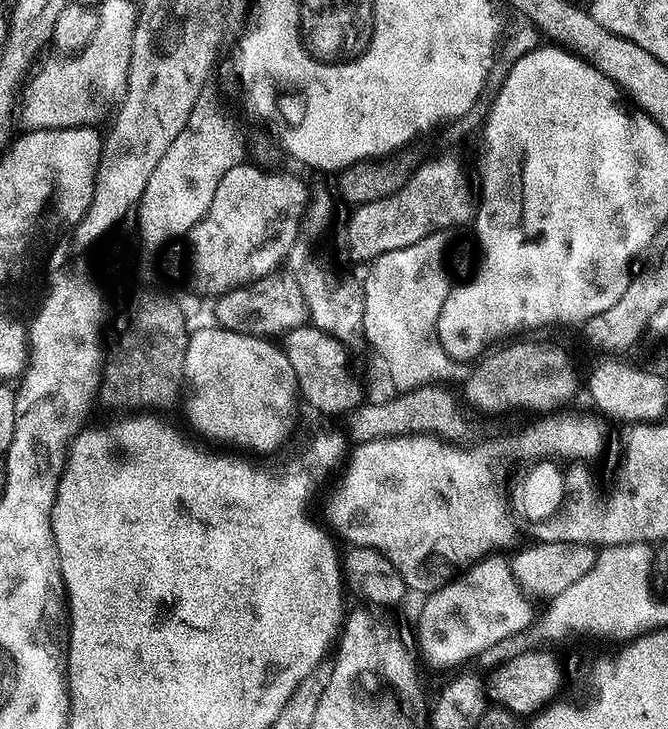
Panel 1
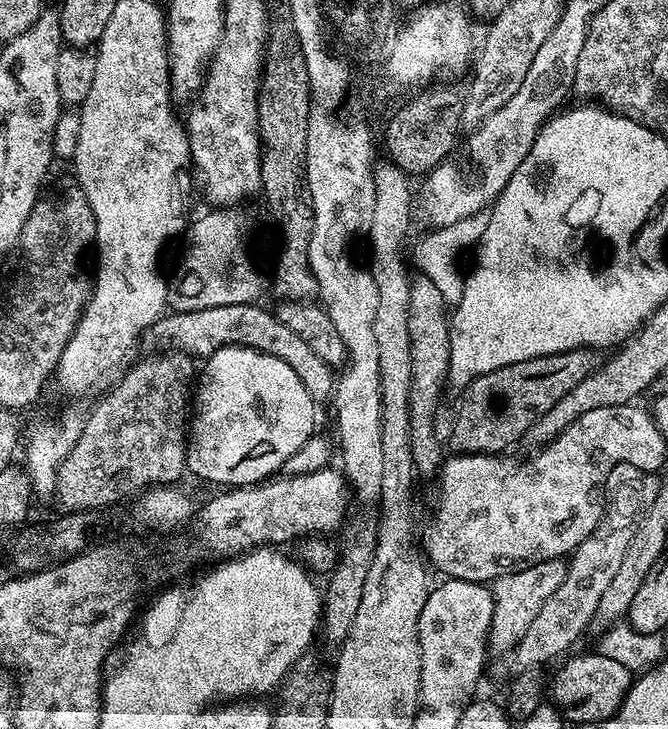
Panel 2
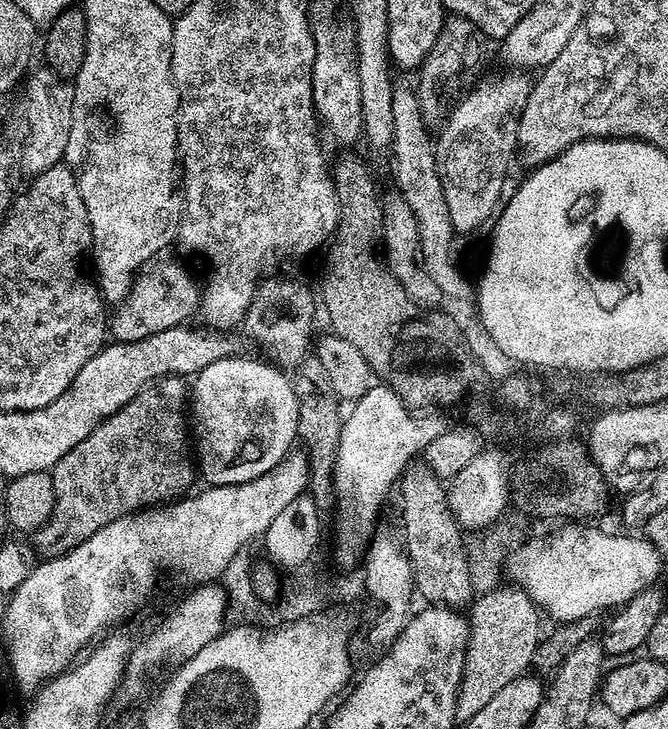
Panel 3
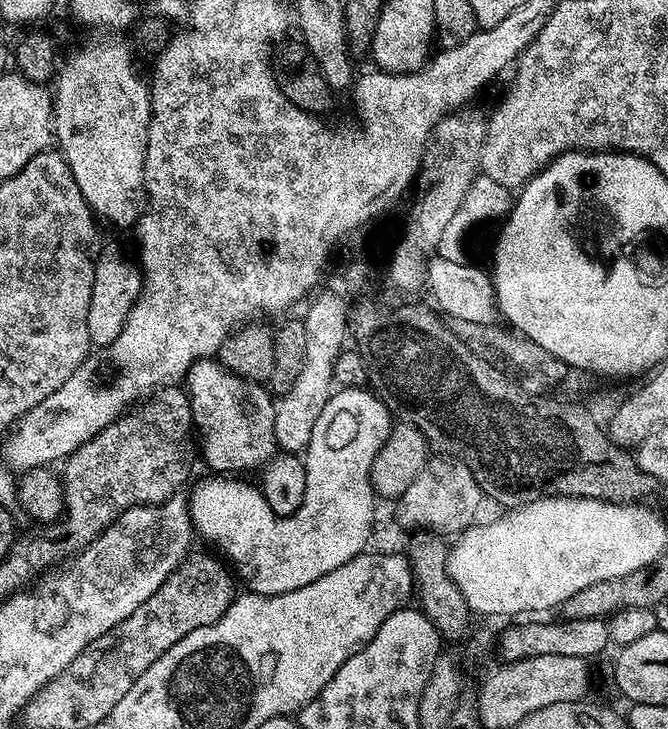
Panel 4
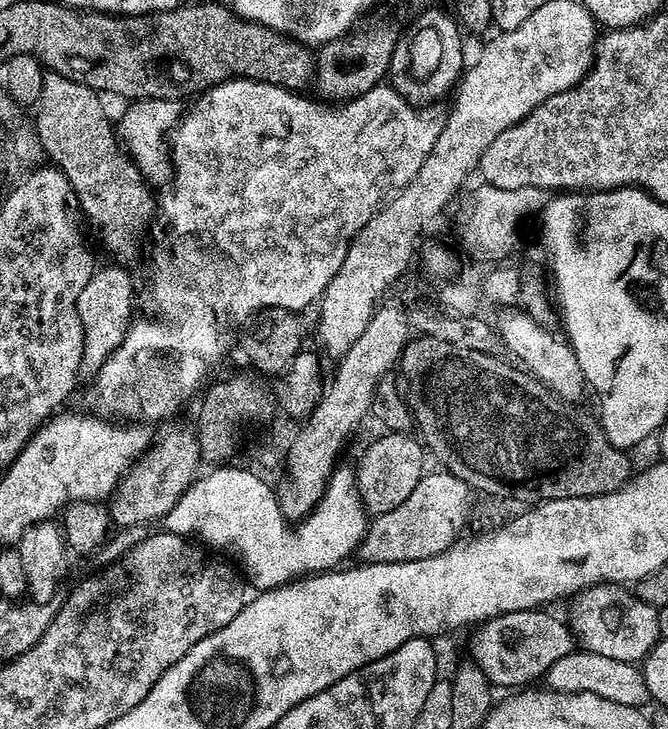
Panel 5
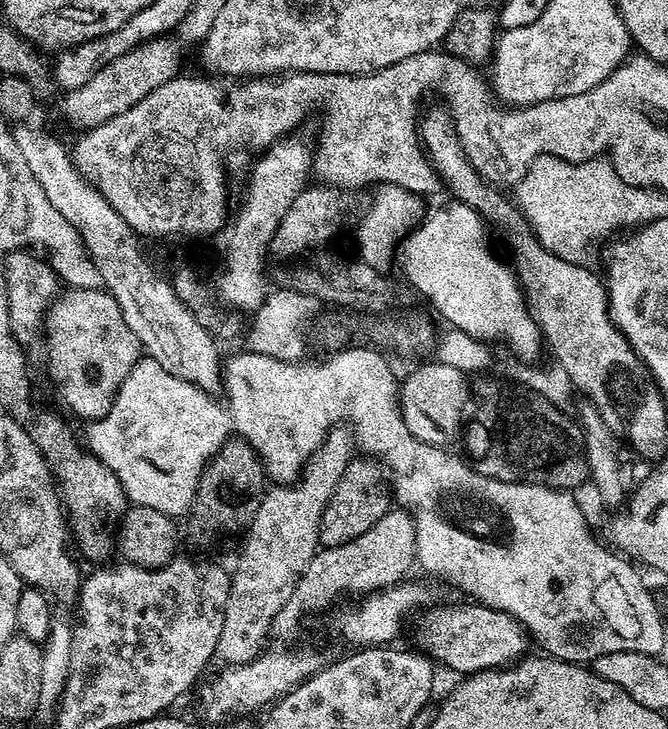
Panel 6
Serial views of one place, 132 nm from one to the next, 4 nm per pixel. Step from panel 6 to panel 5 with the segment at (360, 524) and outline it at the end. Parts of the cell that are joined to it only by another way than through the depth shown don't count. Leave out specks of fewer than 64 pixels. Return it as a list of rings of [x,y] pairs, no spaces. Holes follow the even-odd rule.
[[[389,431],[376,439],[362,454],[355,467],[356,486],[365,509],[374,516],[389,513],[404,503],[425,471],[423,443],[409,433]]]

